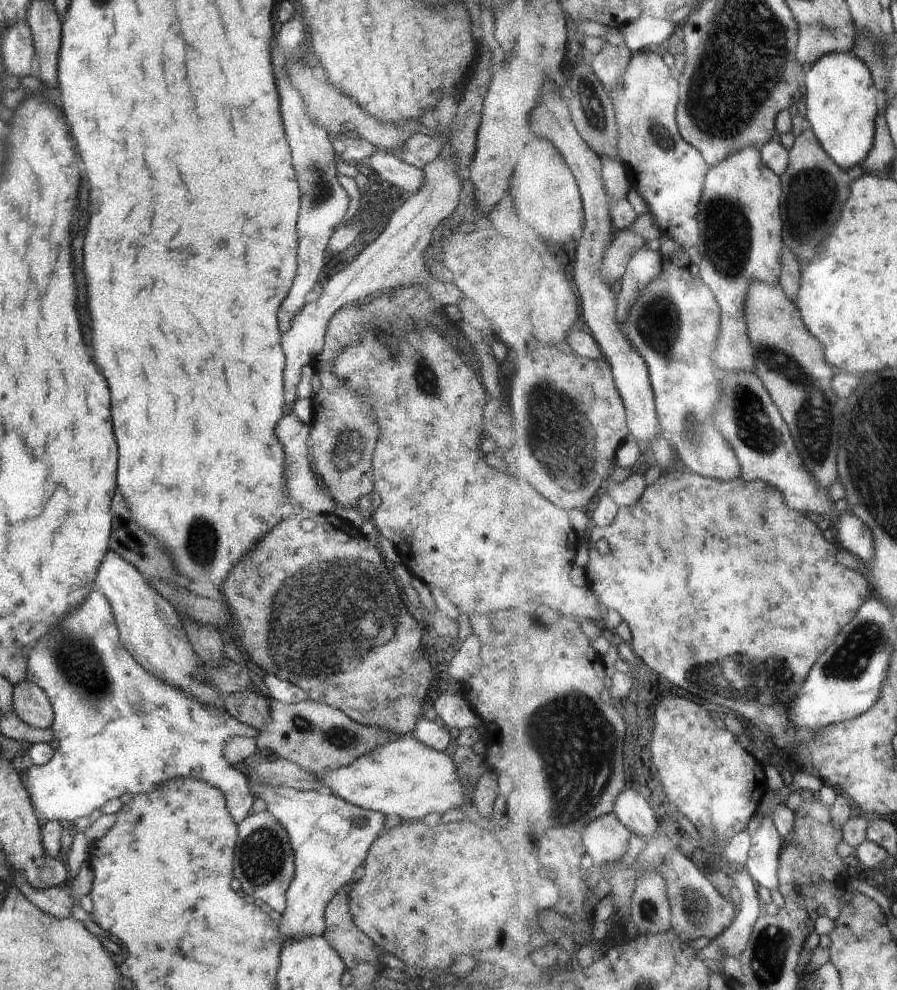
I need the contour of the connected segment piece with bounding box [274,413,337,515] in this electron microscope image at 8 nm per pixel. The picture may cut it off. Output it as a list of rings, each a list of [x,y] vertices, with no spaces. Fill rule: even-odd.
[[[286,414],[276,426],[276,438],[284,448],[284,478],[286,478],[286,491],[288,499],[296,505],[296,508],[304,510],[314,515],[333,514],[337,505],[335,501],[322,490],[320,482],[316,480],[316,474],[310,468],[309,460],[309,428],[306,427],[296,416]]]

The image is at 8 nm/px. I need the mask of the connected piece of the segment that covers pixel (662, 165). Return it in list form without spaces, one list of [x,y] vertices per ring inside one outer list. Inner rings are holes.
[[[642,50],[637,51],[633,54],[633,60],[631,61],[631,66],[623,77],[623,81],[616,85],[613,89],[609,89],[611,92],[611,98],[613,99],[613,104],[615,107],[617,122],[619,125],[620,139],[619,139],[619,158],[626,168],[626,173],[628,174],[628,179],[630,180],[632,190],[636,190],[642,197],[647,201],[650,206],[651,215],[657,221],[657,224],[661,227],[664,235],[667,235],[670,239],[680,243],[685,251],[692,250],[692,248],[698,248],[702,241],[701,232],[701,201],[704,195],[705,183],[710,173],[711,167],[706,161],[705,155],[697,148],[694,147],[692,143],[688,143],[684,136],[681,134],[681,128],[677,120],[678,106],[681,100],[681,82],[679,74],[670,69],[670,66],[666,64],[666,60],[662,58],[660,54],[662,50]]]

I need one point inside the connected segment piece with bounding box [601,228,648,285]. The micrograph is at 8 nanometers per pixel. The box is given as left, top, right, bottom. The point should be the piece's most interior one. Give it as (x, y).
(627, 244)

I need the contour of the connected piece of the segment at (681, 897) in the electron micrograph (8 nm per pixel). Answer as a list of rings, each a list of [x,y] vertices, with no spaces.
[[[676,848],[661,867],[669,887],[669,898],[673,909],[672,927],[682,941],[692,943],[702,937],[714,940],[720,937],[734,923],[738,911],[730,899],[726,899],[714,884],[700,871],[688,856]]]

